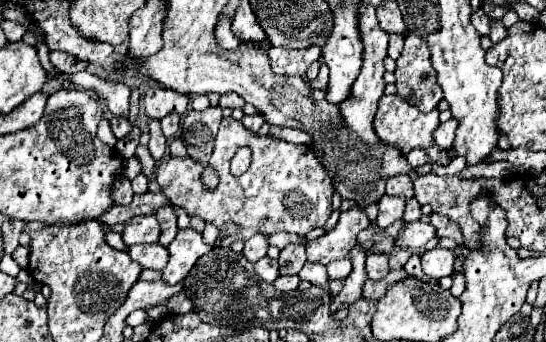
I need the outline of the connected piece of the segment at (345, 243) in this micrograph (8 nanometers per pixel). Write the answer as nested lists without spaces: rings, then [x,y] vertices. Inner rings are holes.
[[[349,208],[341,212],[337,226],[317,240],[307,244],[307,260],[317,264],[329,264],[331,260],[345,258],[357,244],[357,234],[369,226],[369,218],[361,208]]]

